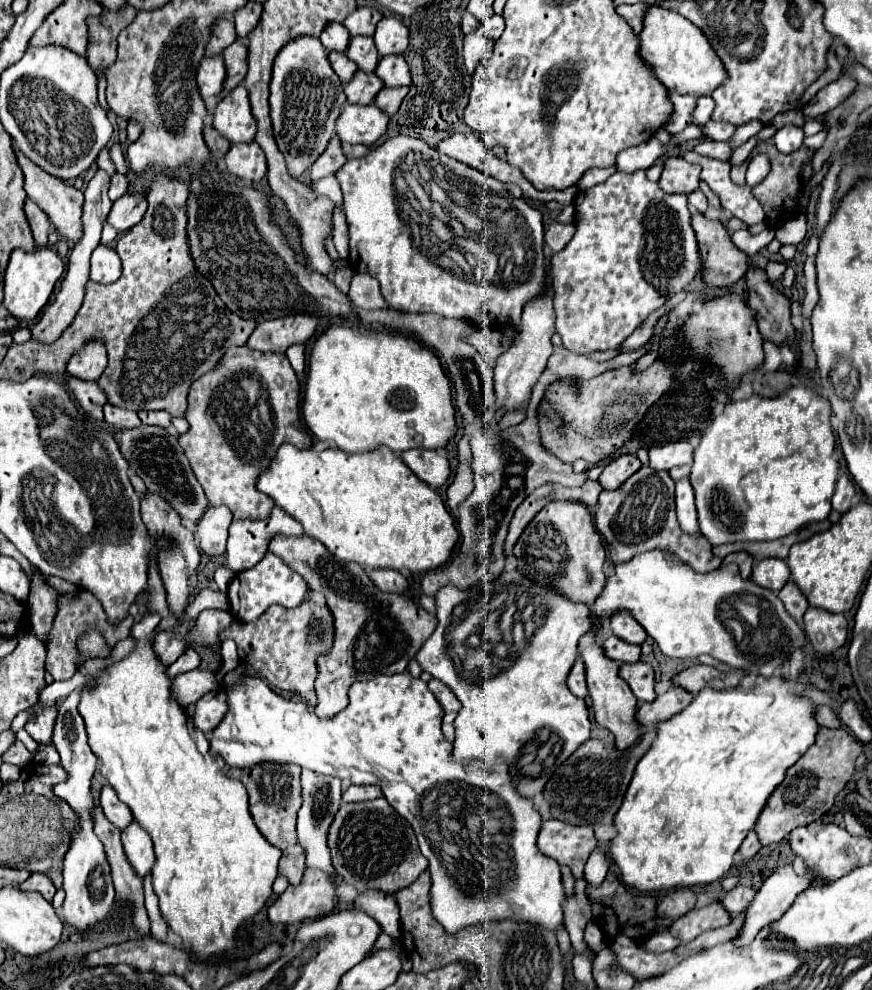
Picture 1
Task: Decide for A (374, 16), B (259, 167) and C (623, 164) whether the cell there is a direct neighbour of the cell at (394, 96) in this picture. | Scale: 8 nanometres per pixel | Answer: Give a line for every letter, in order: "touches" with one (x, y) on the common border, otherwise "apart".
A: apart
B: apart
C: apart

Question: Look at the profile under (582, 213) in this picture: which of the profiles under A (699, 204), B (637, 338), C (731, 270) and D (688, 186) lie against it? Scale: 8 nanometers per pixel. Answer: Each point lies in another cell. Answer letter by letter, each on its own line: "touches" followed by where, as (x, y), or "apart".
A: touches (687, 204)
B: touches (645, 319)
C: touches (697, 243)
D: touches (669, 193)

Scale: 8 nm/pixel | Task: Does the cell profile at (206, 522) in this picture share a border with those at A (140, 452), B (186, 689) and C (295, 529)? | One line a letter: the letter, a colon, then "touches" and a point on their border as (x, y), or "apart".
A: touches (202, 516)
B: apart
C: touches (227, 538)

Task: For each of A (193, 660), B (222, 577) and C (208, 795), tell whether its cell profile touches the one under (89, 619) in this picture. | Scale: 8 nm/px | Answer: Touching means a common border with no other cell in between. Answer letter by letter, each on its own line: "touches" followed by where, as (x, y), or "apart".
A: apart
B: apart
C: touches (130, 628)

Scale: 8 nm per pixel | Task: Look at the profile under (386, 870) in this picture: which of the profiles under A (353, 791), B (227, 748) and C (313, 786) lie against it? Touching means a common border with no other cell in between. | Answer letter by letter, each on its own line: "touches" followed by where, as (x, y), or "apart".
A: touches (362, 801)
B: touches (411, 826)
C: touches (328, 846)

